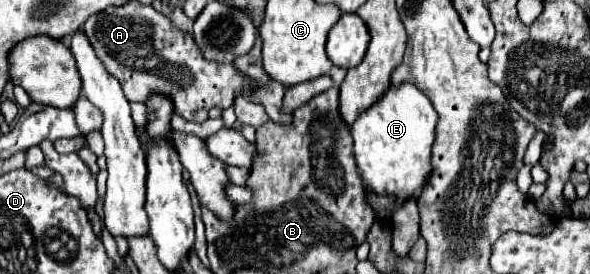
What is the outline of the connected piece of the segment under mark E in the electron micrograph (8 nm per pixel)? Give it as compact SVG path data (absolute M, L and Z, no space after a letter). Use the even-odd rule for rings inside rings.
M413 85L391 87L379 105L367 109L367 113L355 121L355 127L351 127L355 161L365 189L379 195L391 193L395 205L419 197L433 171L431 147L435 141L437 119L431 101Z

